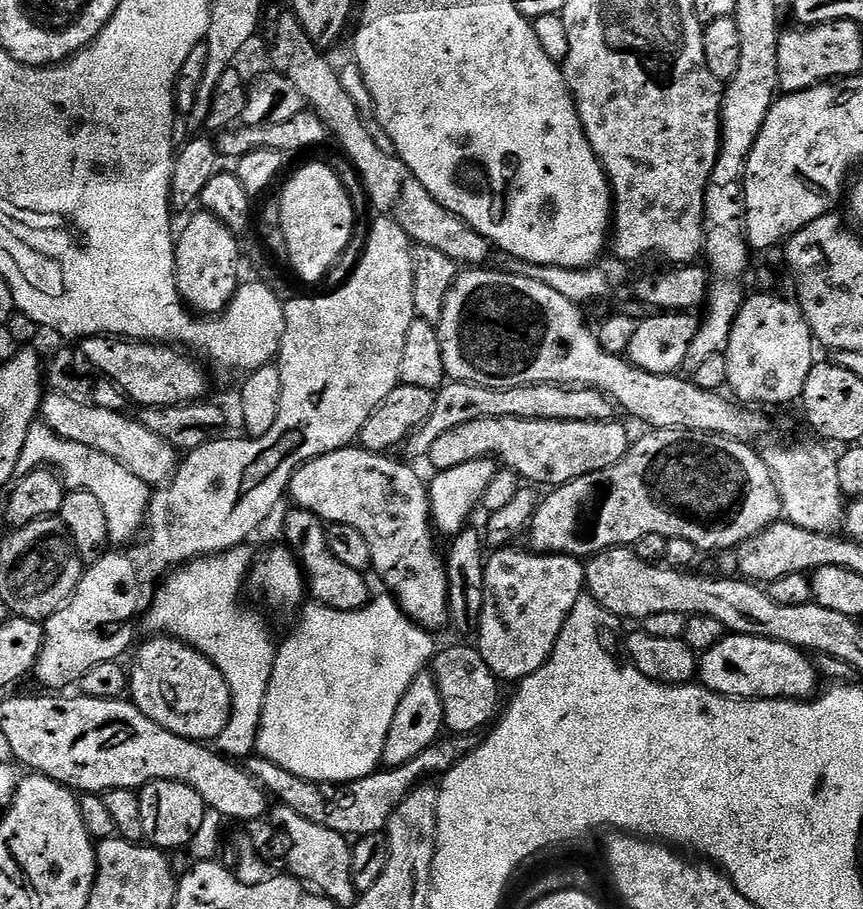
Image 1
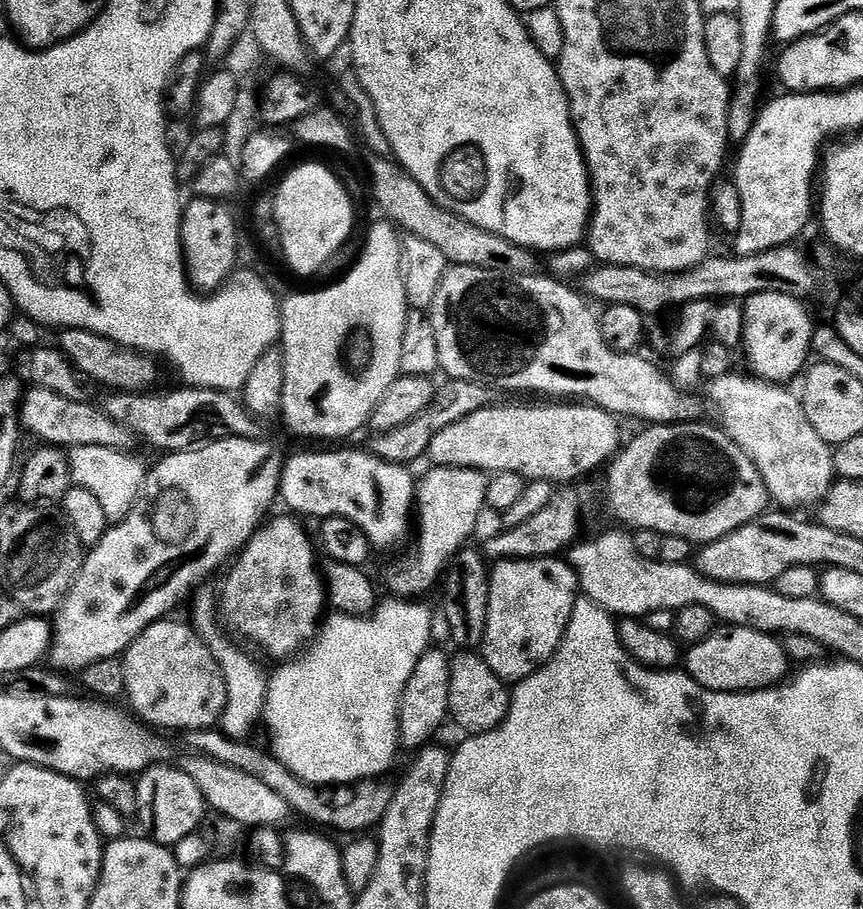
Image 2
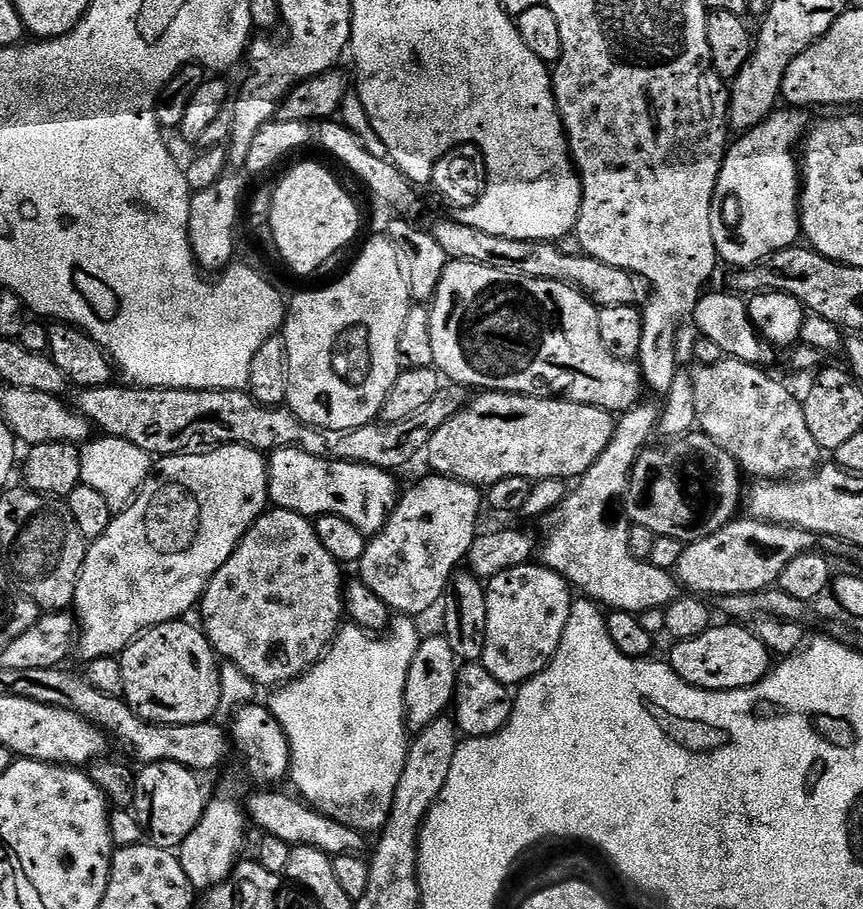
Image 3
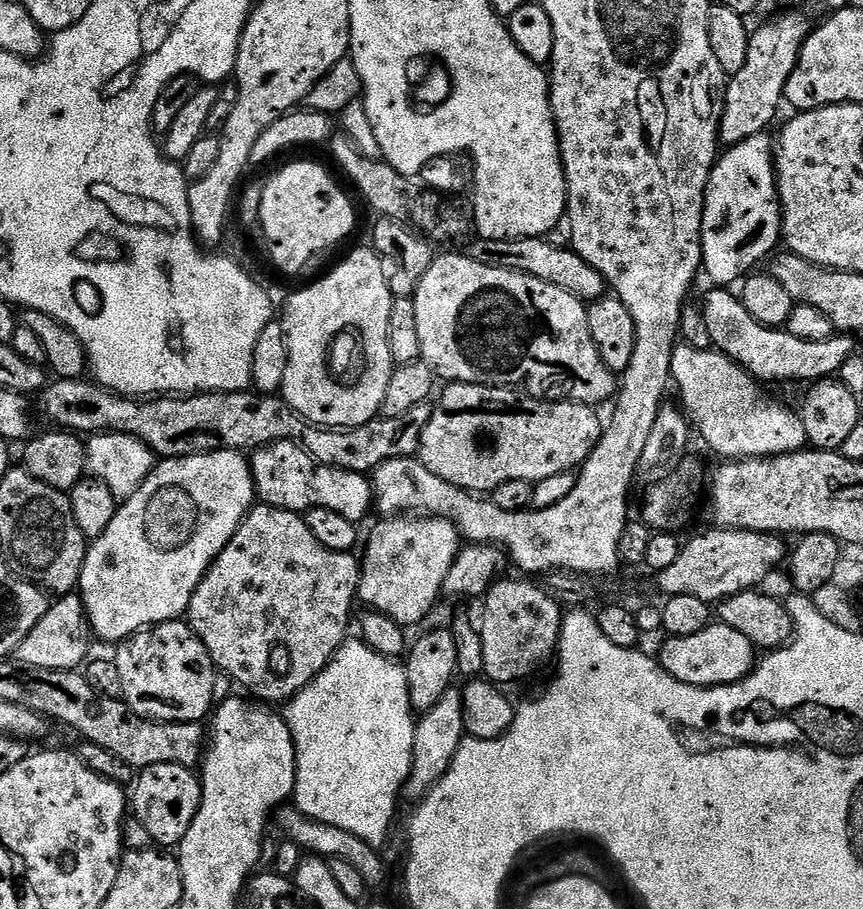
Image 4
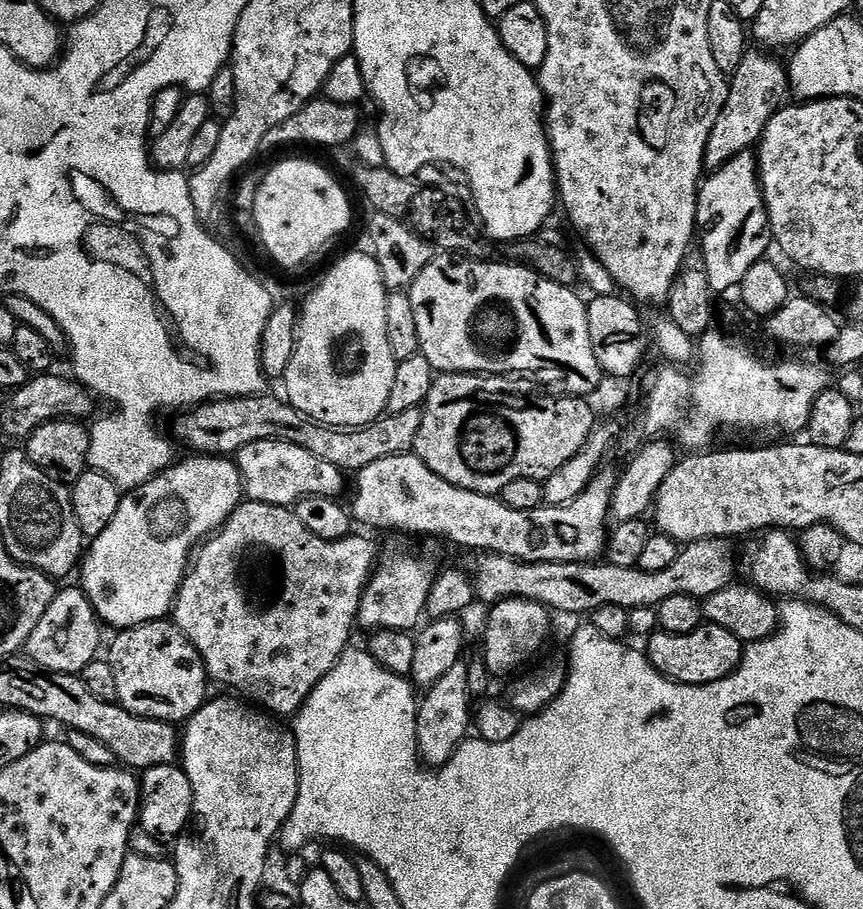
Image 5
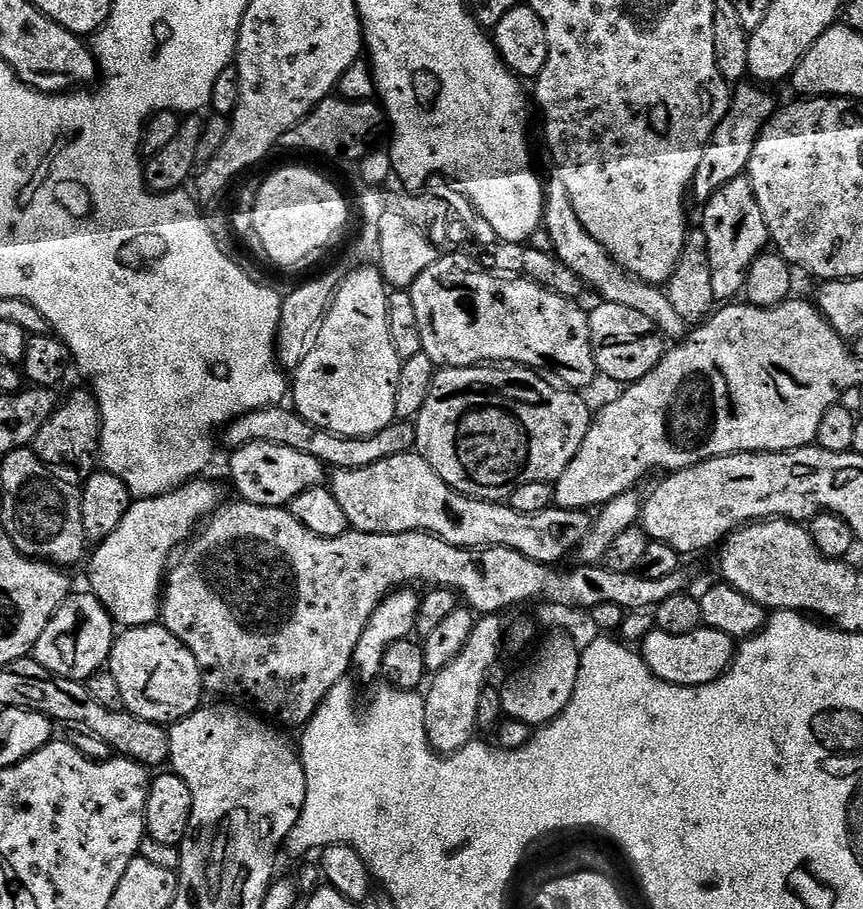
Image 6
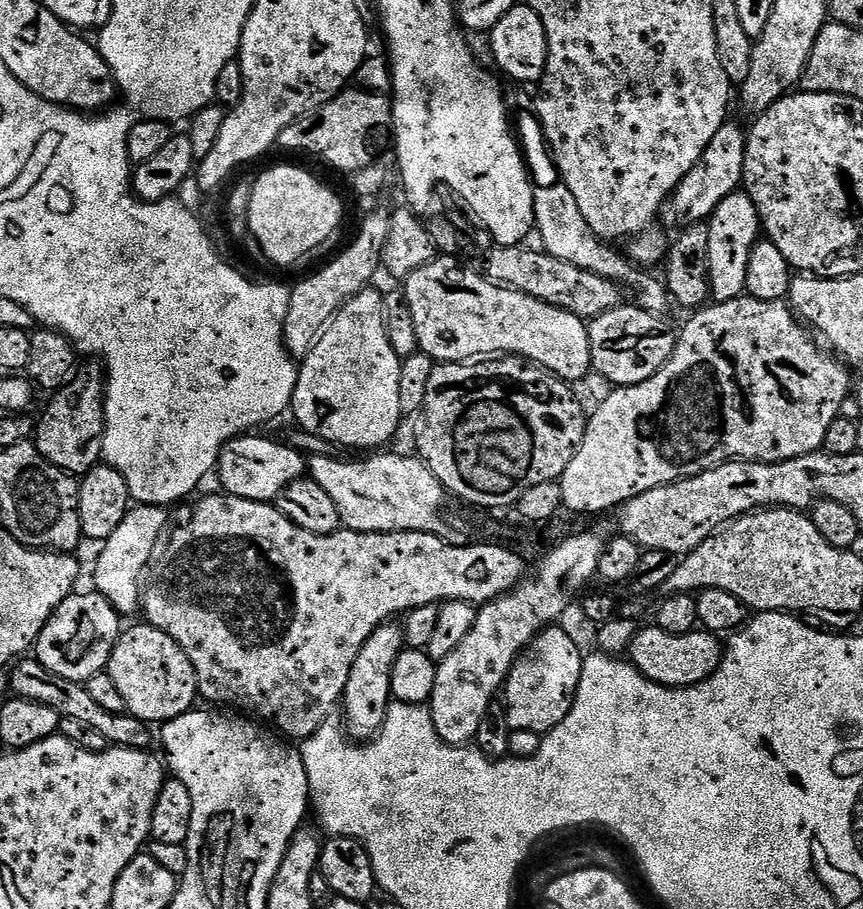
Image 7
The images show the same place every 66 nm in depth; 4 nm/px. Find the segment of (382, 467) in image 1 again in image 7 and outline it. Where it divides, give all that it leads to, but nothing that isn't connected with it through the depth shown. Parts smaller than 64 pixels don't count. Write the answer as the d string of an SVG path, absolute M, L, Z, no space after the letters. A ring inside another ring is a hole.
M245 434L228 441L220 449L218 457L218 476L220 484L229 496L246 498L259 504L275 501L276 496L290 482L301 479L306 472L305 453L297 452L291 443L279 444L276 440L267 440L260 434Z

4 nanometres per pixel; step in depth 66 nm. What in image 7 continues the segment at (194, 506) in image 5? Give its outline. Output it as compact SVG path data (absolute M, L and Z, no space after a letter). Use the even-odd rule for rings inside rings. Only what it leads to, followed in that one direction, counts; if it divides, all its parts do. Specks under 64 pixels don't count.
M154 504L129 507L126 518L122 518L122 526L118 526L118 530L114 530L114 534L110 534L110 538L103 541L101 548L104 549L101 550L100 557L96 560L94 588L108 599L110 606L114 606L121 614L132 612L135 608L137 611L141 607L142 577L149 565L153 563L158 552L158 545L169 527L168 516L164 512L167 511L163 507ZM164 527L166 527L165 532ZM160 535L162 535L161 540ZM156 543L158 543L157 548ZM140 575L142 575L141 580Z

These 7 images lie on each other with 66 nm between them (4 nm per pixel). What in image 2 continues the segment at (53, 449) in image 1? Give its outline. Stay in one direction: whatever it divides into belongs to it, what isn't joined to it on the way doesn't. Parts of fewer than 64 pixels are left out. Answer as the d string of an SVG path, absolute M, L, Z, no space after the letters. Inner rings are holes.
M82 446L68 452L73 485L90 490L90 494L98 498L98 503L102 505L102 511L110 522L126 519L144 487L146 464L132 454L128 450L102 446Z

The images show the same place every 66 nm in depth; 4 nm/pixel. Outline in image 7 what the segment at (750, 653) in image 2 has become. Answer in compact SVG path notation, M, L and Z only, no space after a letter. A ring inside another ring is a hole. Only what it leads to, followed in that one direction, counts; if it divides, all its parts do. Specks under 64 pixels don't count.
M649 626L641 627L632 640L630 662L647 680L667 688L689 688L700 684L718 670L724 658L722 640L719 635L703 630L693 630L686 634L666 634L666 630Z

